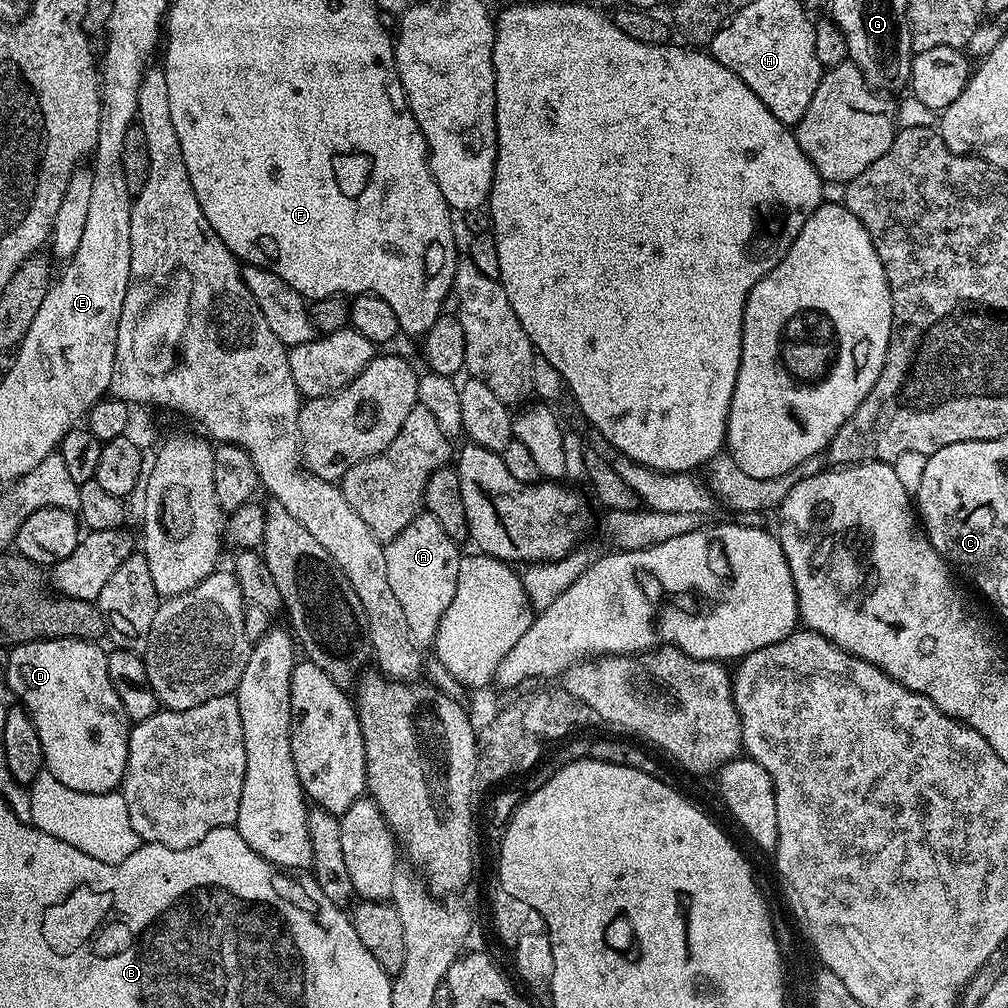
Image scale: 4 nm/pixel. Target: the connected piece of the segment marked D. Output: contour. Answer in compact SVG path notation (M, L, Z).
M31 640L25 644L13 644L6 652L6 656L8 656L8 669L4 672L5 677L3 676L8 685L9 693L15 699L17 696L20 699L17 701L32 716L34 726L38 730L38 738L42 746L46 771L54 774L54 778L58 778L58 782L62 782L62 786L70 786L70 790L82 790L86 794L106 794L107 792L117 791L124 783L124 775L126 774L126 766L128 765L130 721L124 712L124 707L114 690L114 686L110 682L108 652L105 649L100 649L100 646L99 643L91 640Z

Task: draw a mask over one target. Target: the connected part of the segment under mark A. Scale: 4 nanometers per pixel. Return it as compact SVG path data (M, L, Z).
M427 512L421 513L400 535L385 545L386 575L390 590L405 613L414 644L421 650L434 643L441 616L446 612L457 589L461 549Z

